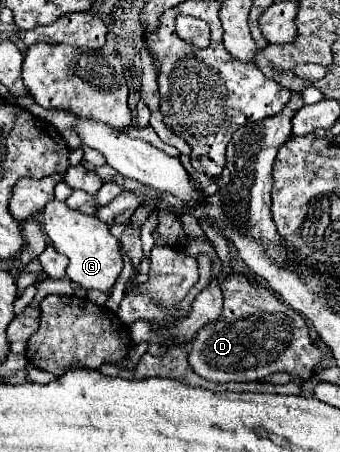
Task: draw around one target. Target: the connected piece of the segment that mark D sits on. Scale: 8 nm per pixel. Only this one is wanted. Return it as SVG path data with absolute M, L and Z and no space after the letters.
M231 273L227 281L221 285L223 291L223 315L211 323L205 325L195 341L193 341L193 351L189 353L189 363L193 371L209 381L215 383L227 383L227 381L261 381L271 373L277 371L287 371L293 373L301 379L309 379L313 375L315 365L321 359L321 349L317 349L311 343L309 329L305 319L293 311L289 305L285 305L273 291L269 291L263 285L253 285L245 275L241 273Z

